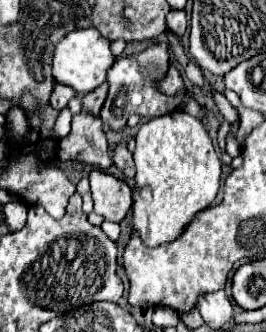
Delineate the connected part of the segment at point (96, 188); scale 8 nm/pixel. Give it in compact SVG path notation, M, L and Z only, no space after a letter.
M91 170L89 182L95 200L95 212L101 214L105 220L121 222L133 202L131 188L127 186L127 182L111 174L103 174L101 170Z

